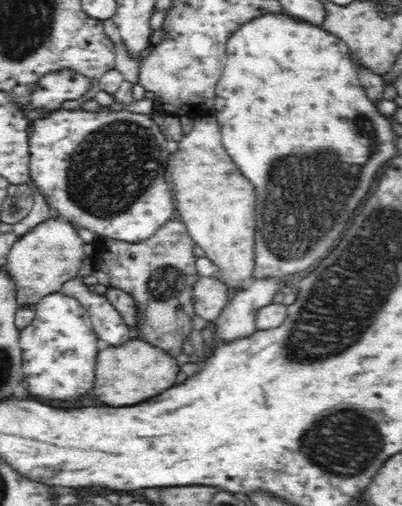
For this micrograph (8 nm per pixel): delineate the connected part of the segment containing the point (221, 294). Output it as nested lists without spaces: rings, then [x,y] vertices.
[[[199,275],[192,288],[192,301],[194,312],[211,325],[222,314],[223,307],[230,301],[230,296],[216,276]]]

